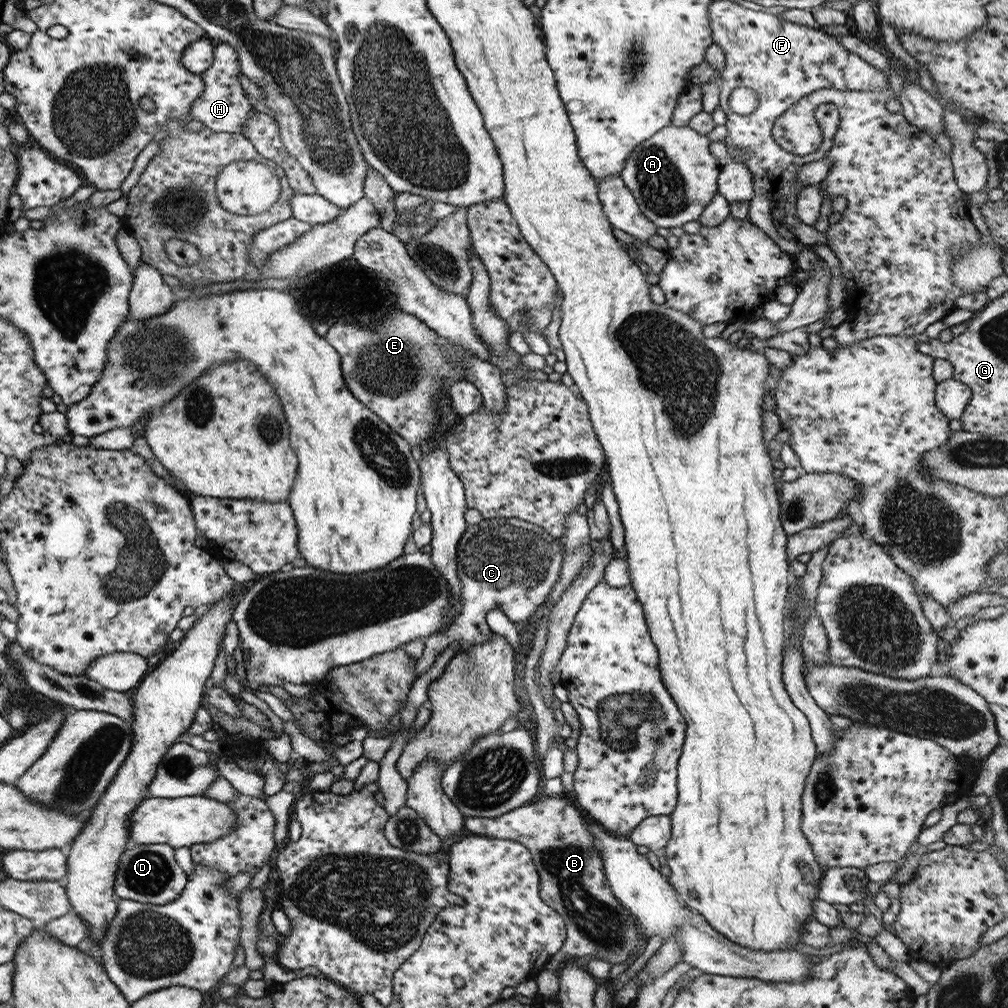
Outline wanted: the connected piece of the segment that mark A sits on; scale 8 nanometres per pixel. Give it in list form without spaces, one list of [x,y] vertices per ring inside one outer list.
[[[669,124],[634,146],[625,159],[620,173],[621,181],[633,196],[641,214],[645,215],[656,228],[682,228],[686,222],[696,221],[717,193],[716,183],[721,164],[709,153],[707,149],[709,143],[706,136],[697,134],[688,126],[678,127]]]

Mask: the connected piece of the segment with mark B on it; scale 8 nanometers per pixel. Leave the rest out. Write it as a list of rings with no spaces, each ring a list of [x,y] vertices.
[[[552,796],[529,802],[495,818],[464,817],[462,825],[465,833],[520,842],[529,851],[537,869],[540,899],[561,916],[566,929],[561,948],[544,964],[543,971],[557,970],[563,961],[579,956],[594,956],[617,965],[623,964],[630,954],[642,953],[646,940],[641,935],[638,920],[613,896],[603,872],[602,858],[594,845],[594,836],[589,832],[586,817],[577,807],[567,804],[561,796]]]

